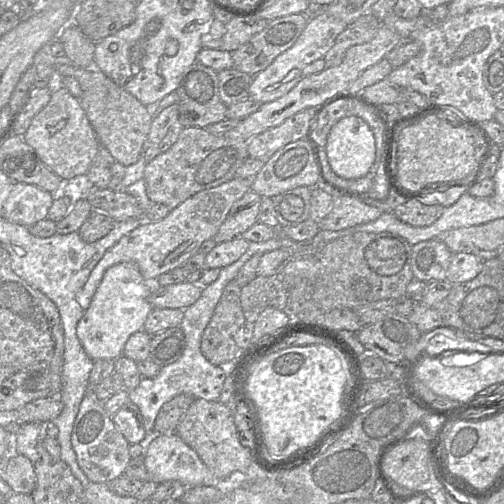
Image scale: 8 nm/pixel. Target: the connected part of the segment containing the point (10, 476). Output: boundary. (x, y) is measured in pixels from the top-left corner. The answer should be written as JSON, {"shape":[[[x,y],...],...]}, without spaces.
{"shape":[[[12,451],[1,477],[13,493],[31,495],[37,485],[33,463],[25,456]]]}

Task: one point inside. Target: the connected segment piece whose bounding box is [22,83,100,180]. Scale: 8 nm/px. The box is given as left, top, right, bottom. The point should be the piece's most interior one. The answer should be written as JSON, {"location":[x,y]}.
{"location":[61,136]}

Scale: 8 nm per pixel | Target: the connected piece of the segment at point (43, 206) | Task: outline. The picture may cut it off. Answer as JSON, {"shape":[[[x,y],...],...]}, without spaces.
{"shape":[[[11,182],[1,206],[1,216],[26,227],[47,218],[53,194],[35,185]]]}

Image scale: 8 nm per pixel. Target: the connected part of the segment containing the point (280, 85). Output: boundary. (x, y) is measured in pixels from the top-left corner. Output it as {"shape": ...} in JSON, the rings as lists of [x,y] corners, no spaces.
{"shape":[[[309,14],[306,26],[294,44],[279,54],[266,69],[253,76],[249,87],[249,98],[264,104],[287,94],[302,79],[303,68],[313,61],[323,58],[332,47],[336,37],[346,27],[345,22],[327,14]]]}

